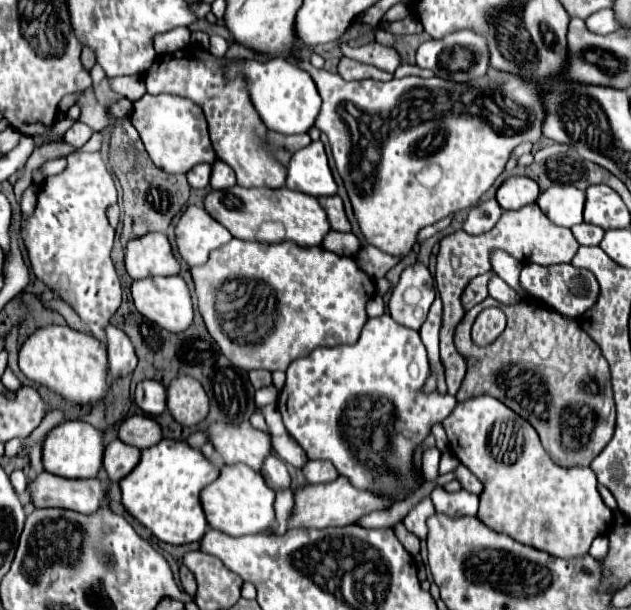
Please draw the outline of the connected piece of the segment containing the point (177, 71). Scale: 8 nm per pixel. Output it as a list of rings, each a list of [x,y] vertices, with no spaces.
[[[192,44],[184,50],[158,56],[154,66],[150,66],[150,70],[144,74],[144,82],[148,94],[174,94],[190,98],[194,104],[202,106],[214,152],[236,172],[238,184],[246,188],[282,188],[286,182],[286,168],[268,158],[266,150],[262,150],[260,136],[266,134],[266,126],[262,126],[262,120],[246,94],[244,80],[224,80],[222,68],[226,64],[226,58],[214,58],[212,54],[204,52],[202,46]]]

